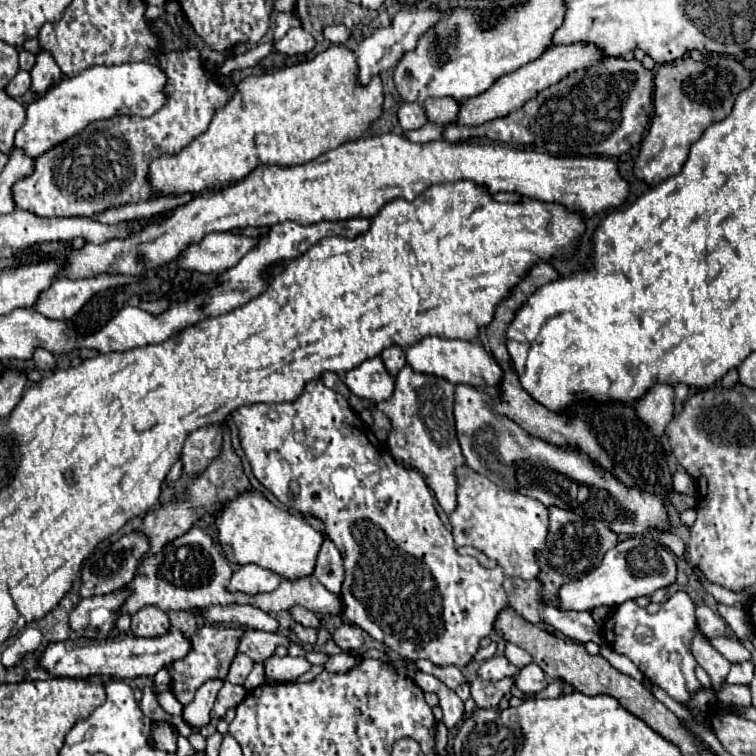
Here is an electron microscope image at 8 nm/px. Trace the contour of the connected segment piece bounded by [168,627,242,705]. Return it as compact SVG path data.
M216 627L198 629L198 633L194 635L194 651L190 651L190 655L186 655L186 659L180 659L178 663L168 667L168 673L172 679L172 693L182 705L192 703L198 687L202 687L208 679L226 677L228 667L236 655L240 637L242 637L240 629L216 629Z

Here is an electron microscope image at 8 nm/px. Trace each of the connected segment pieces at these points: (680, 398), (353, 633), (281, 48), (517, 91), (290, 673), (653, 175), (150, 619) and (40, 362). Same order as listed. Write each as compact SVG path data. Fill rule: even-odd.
M678 383L678 387L674 387L674 405L676 405L676 415L682 411L682 403L688 399L688 387Z
M348 623L336 627L330 635L332 635L334 645L338 645L346 653L358 653L364 645L364 631L360 627L348 625Z
M292 27L280 41L274 43L274 51L284 55L300 55L300 53L310 53L314 45L316 41L310 33L306 33L302 27Z
M574 45L554 47L554 51L546 51L536 61L530 61L528 65L520 67L518 71L498 79L498 83L494 83L494 87L490 87L490 91L484 91L482 95L460 103L458 125L478 125L478 123L508 115L510 111L516 111L518 107L522 107L522 103L526 103L526 99L530 99L530 95L542 91L542 87L550 87L550 85L558 83L558 79L564 79L566 75L570 75L578 69L586 69L586 67L590 67L590 63L596 63L600 59L602 57L598 51L594 51L594 47L574 47Z
M272 655L264 661L265 679L269 682L273 680L295 681L310 668L311 663L304 659L304 656L275 658L275 655Z
M726 55L704 57L702 61L688 57L664 63L656 73L654 117L648 135L640 145L634 175L648 185L674 177L682 169L690 145L704 135L706 127L722 121L732 111L738 93L750 87L750 79L750 71L744 69L734 57Z
M144 607L132 615L132 631L136 637L160 637L170 629L168 613L158 607Z
M36 347L36 349L34 349L32 361L34 361L34 365L36 365L38 369L44 369L44 371L50 371L50 369L56 367L56 359L54 359L54 355L52 355L50 351L42 349L42 347Z

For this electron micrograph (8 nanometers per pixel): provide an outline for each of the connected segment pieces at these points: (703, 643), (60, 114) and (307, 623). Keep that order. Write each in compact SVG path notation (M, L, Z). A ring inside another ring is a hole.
M698 631L690 643L692 647L692 655L698 661L700 667L704 667L704 671L710 675L712 679L712 687L714 691L720 689L720 683L724 681L724 677L730 671L730 661L726 657L722 657L706 639L706 635L702 631Z
M122 63L122 65L96 65L96 67L90 67L90 69L82 71L82 73L78 73L76 77L62 79L58 85L54 85L50 91L46 91L44 97L34 101L26 109L26 123L16 133L16 143L14 145L22 147L26 151L26 155L30 155L30 157L40 157L46 151L50 151L52 147L68 141L70 137L74 137L78 133L82 133L94 121L112 119L116 115L150 117L158 109L162 109L164 103L168 101L166 85L168 85L168 77L156 63Z
M294 605L294 607L290 607L288 611L290 611L292 619L294 619L296 623L304 625L304 627L314 627L314 629L316 629L316 627L322 627L322 625L324 625L324 621L320 621L318 615L314 615L312 611L308 611L308 609L304 609L304 607Z

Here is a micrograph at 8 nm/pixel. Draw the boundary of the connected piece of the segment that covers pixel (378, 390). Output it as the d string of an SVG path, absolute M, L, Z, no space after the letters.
M380 357L368 359L360 367L348 371L344 375L344 383L354 395L368 401L386 401L390 391L394 391L394 379Z

